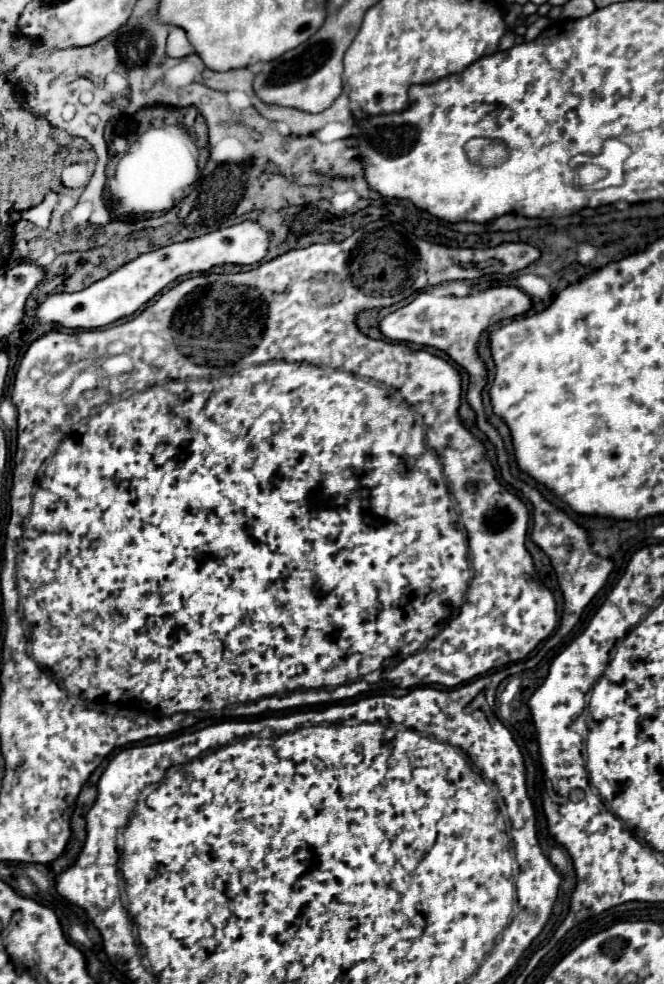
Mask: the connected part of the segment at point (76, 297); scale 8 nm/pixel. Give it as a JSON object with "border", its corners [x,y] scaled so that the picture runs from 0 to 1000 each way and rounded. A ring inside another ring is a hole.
{"border":[[[367,225],[340,233],[319,235],[313,239],[283,243],[274,247],[259,247],[253,251],[217,257],[202,265],[184,269],[178,275],[166,277],[160,284],[139,288],[136,292],[114,298],[84,298],[72,300],[51,320],[51,328],[84,328],[99,334],[148,334],[160,332],[184,322],[205,318],[220,310],[235,298],[250,290],[265,286],[280,277],[310,277],[325,269],[386,269],[398,263],[404,255],[404,237],[383,225]]]}

